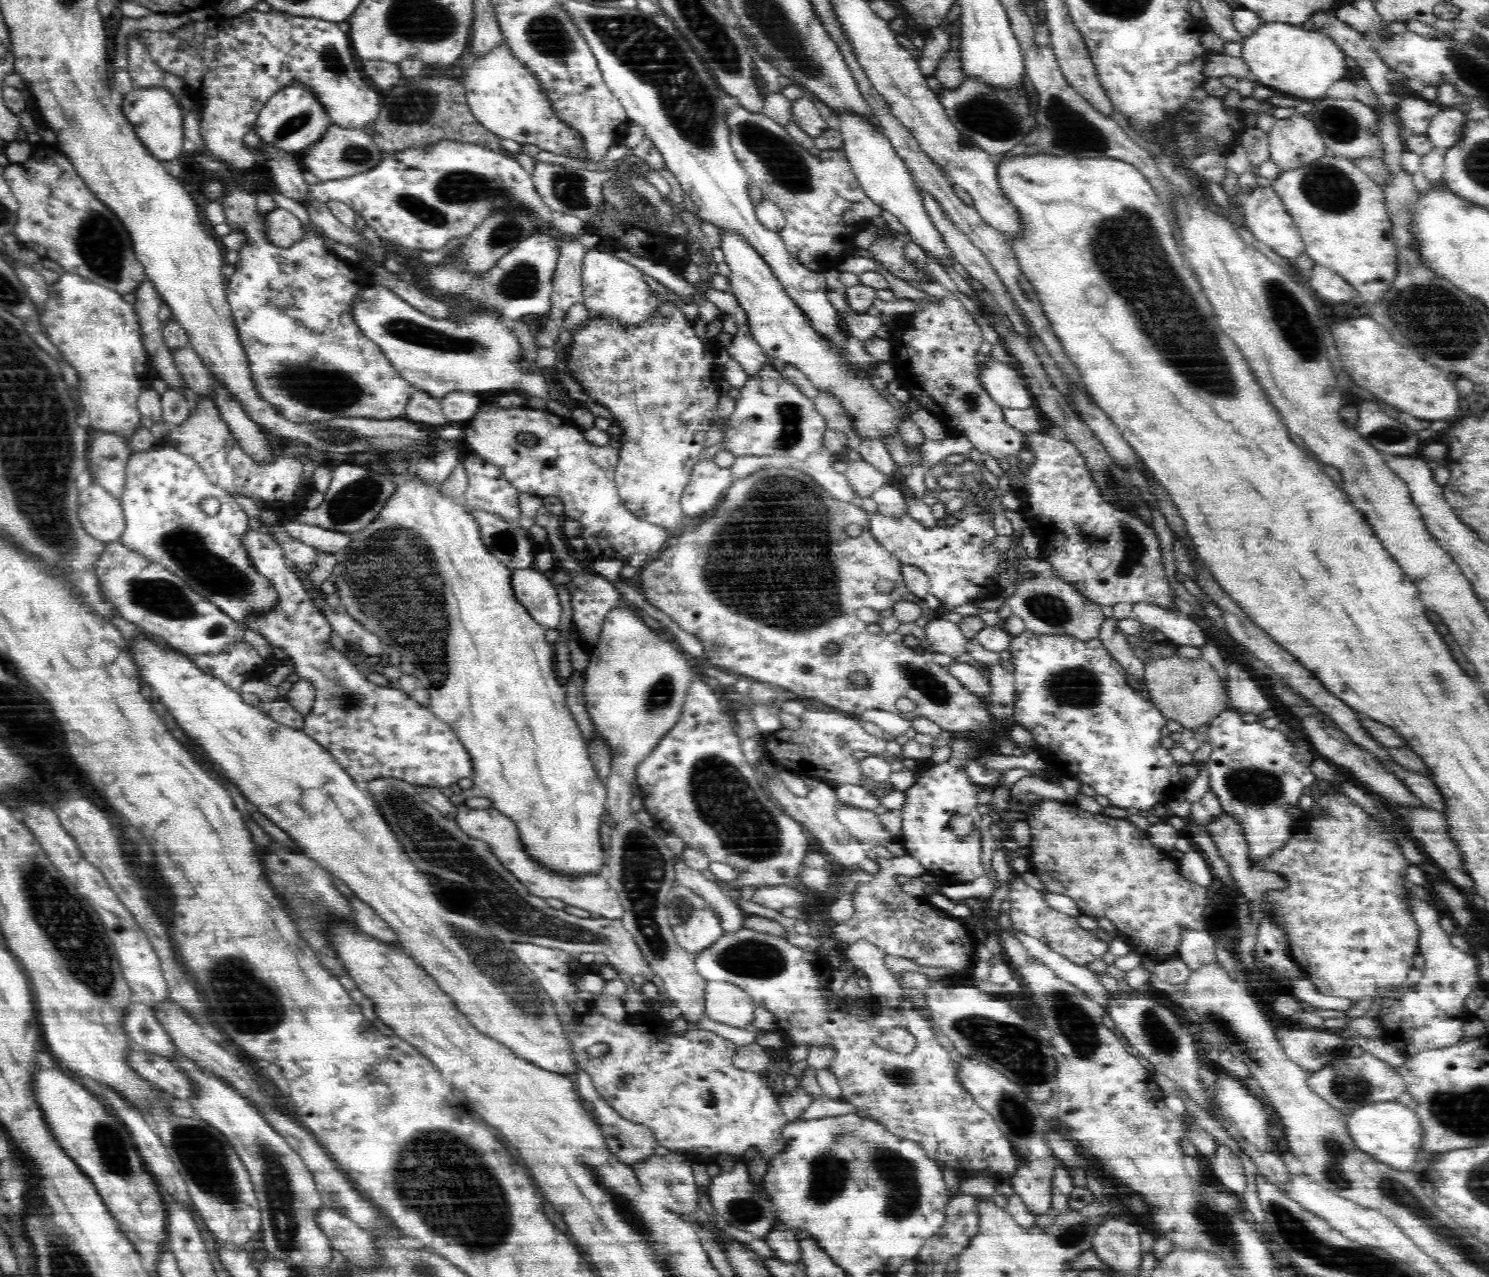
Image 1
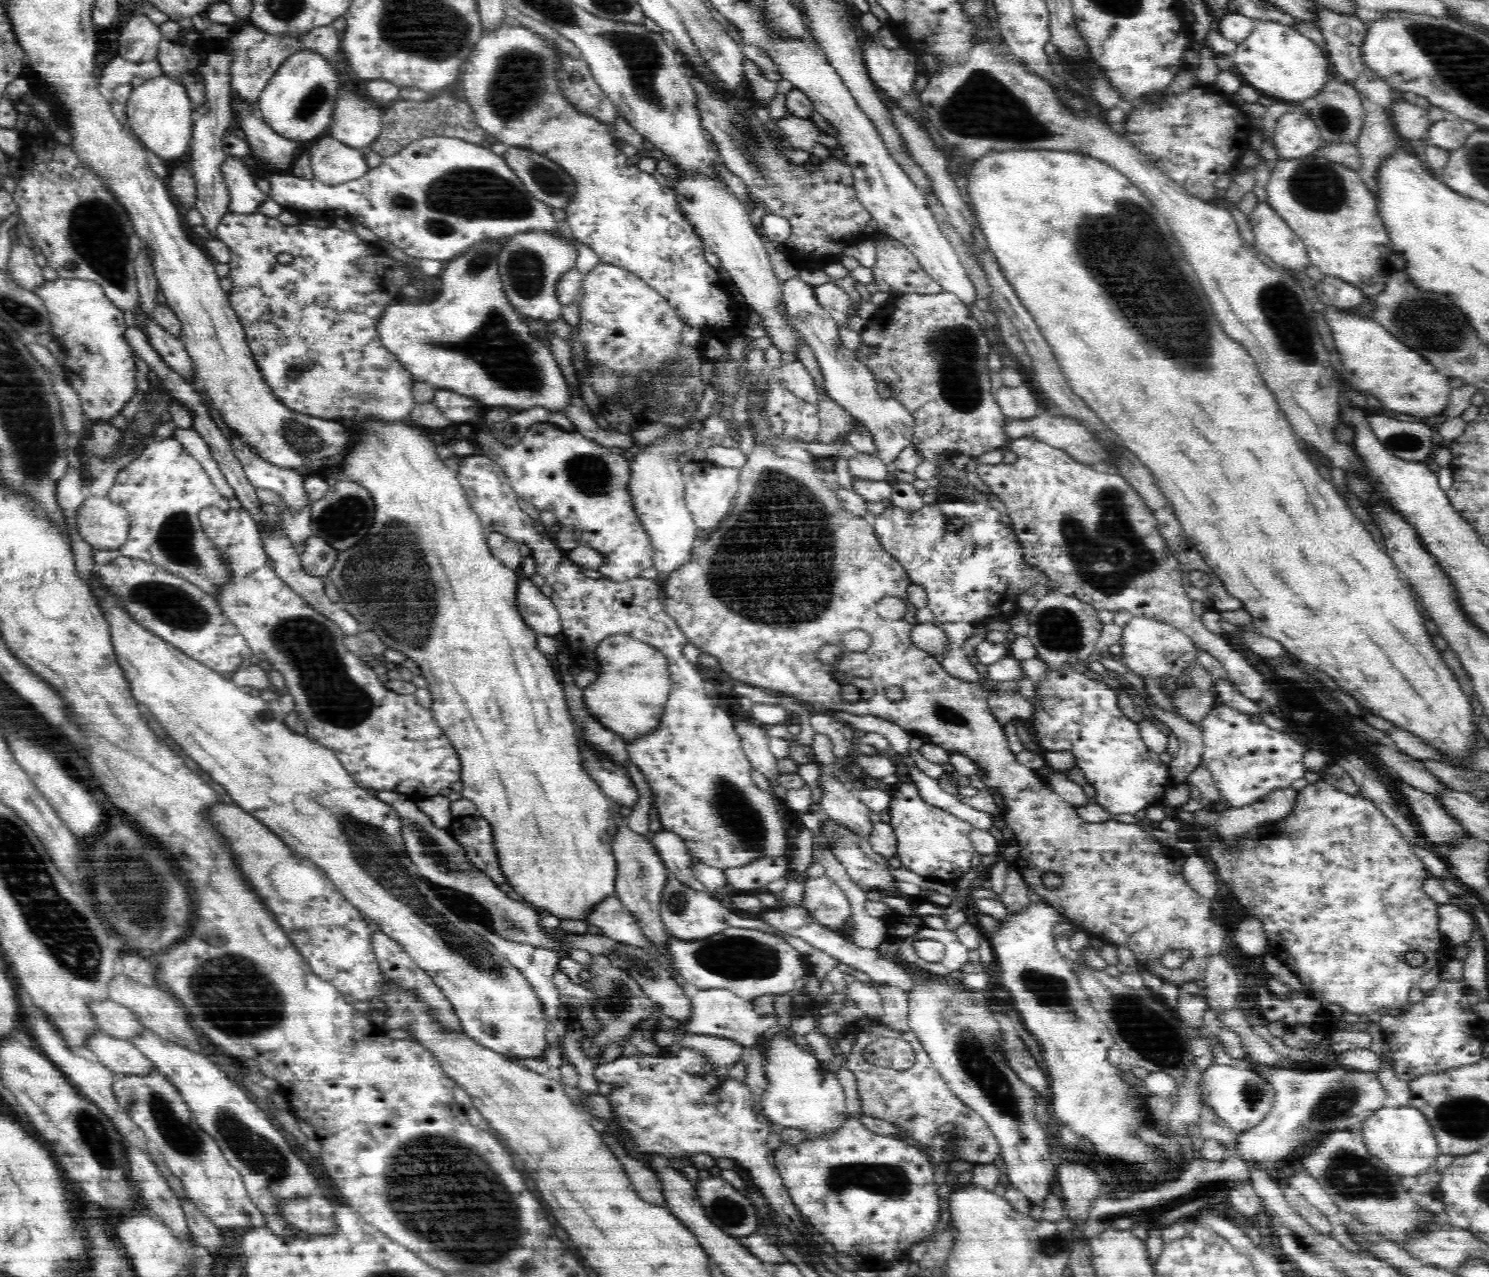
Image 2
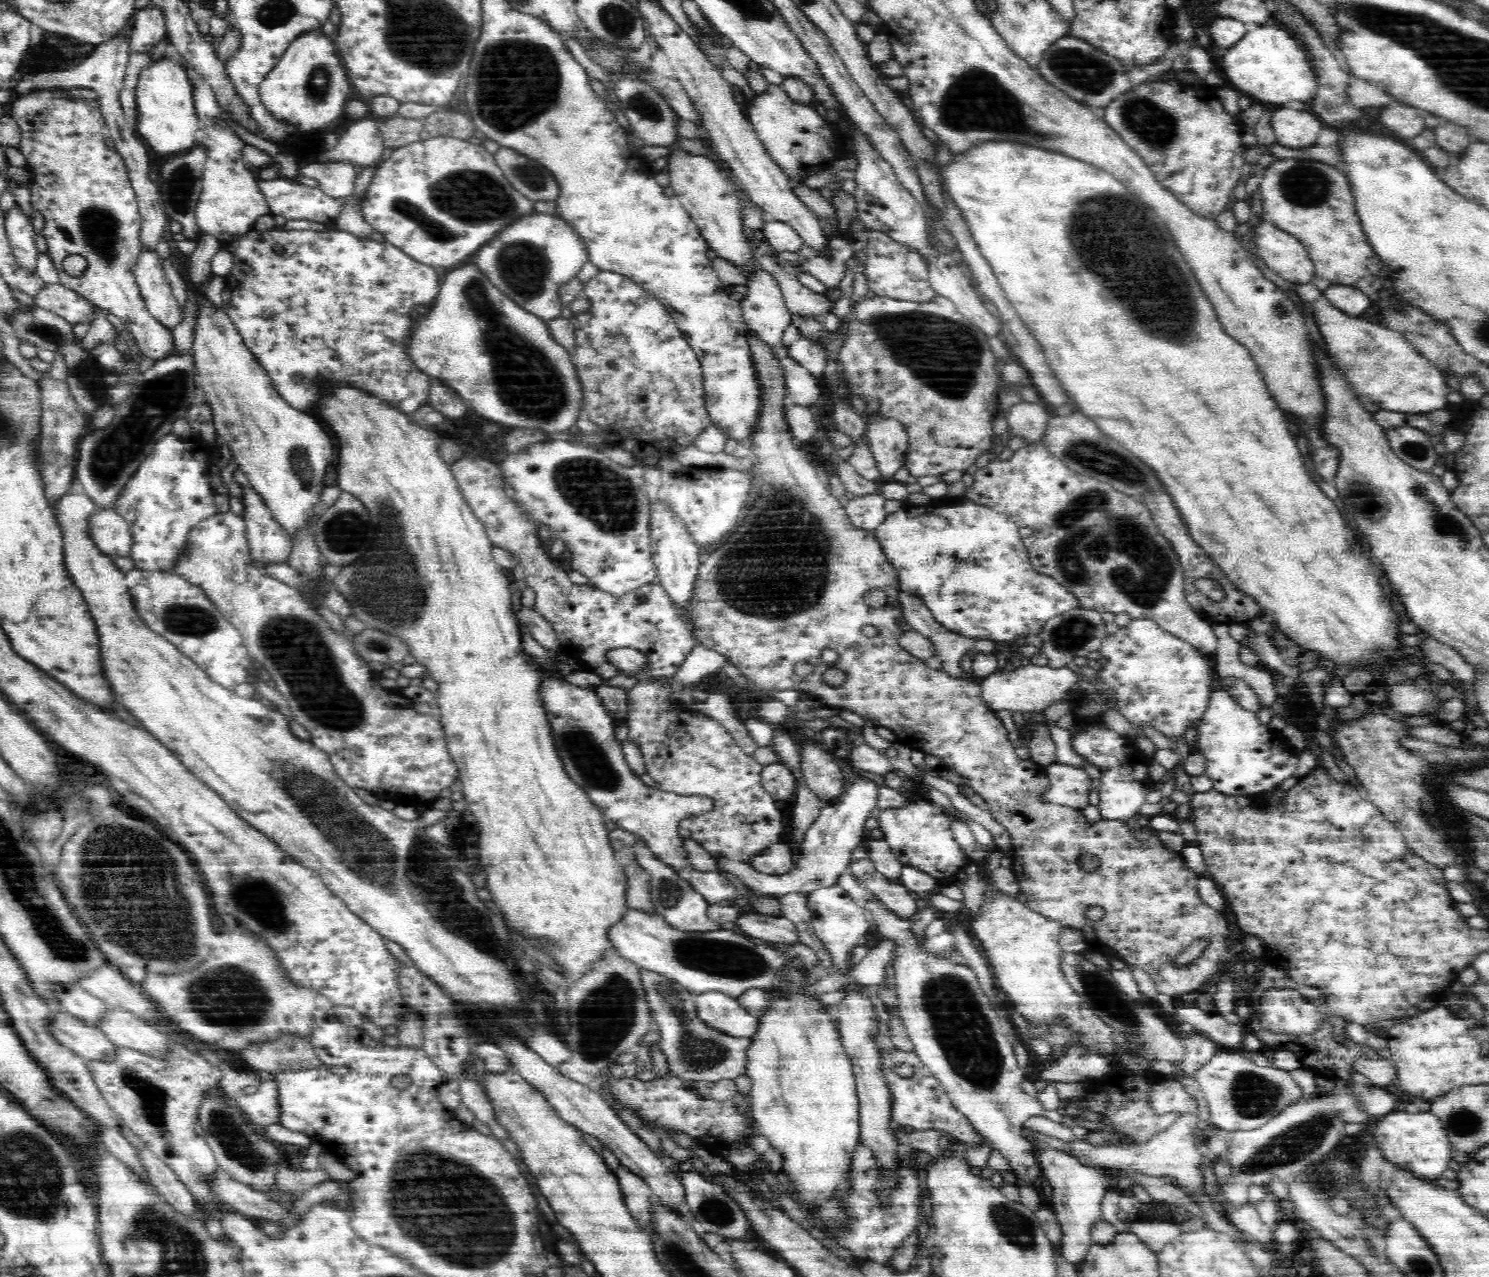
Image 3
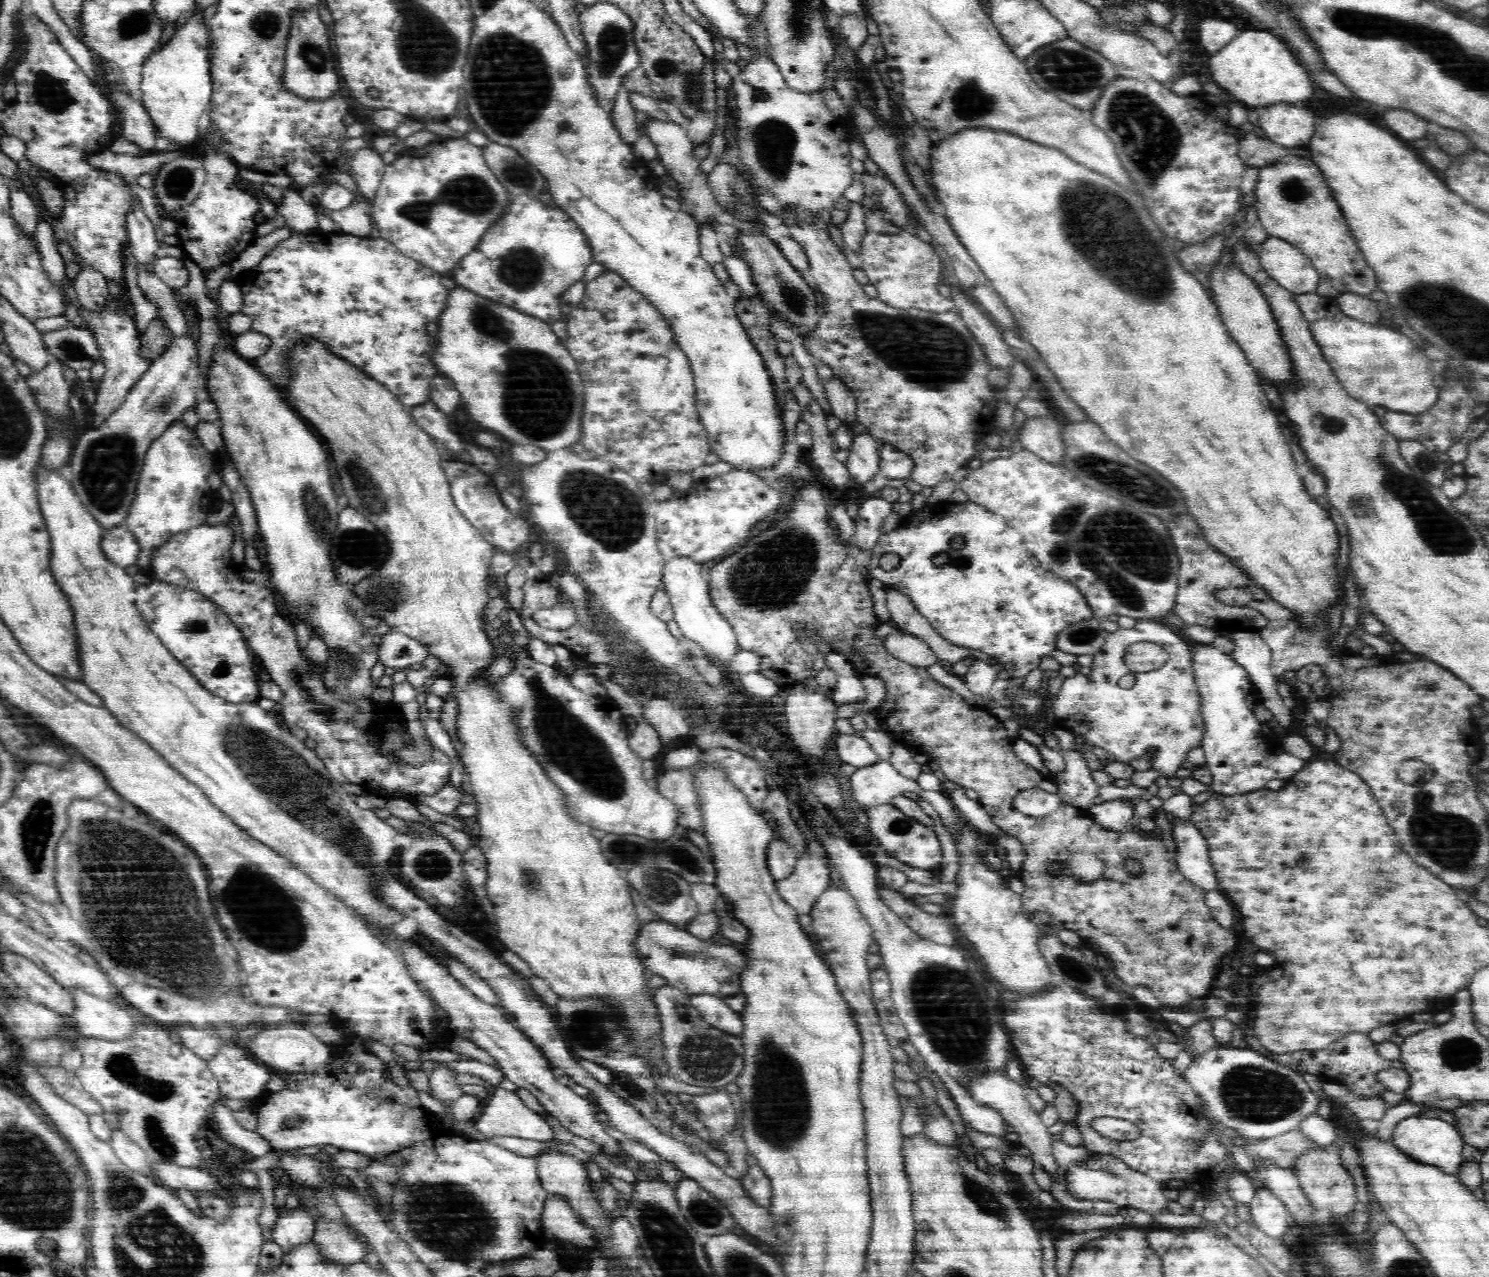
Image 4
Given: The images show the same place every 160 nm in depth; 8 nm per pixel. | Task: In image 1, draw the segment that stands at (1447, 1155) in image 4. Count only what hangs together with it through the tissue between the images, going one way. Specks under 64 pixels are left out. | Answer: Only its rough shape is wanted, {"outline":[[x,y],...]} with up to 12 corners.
{"outline":[[1397,1100],[1358,1106],[1353,1143],[1398,1171],[1418,1170],[1420,1121]]}

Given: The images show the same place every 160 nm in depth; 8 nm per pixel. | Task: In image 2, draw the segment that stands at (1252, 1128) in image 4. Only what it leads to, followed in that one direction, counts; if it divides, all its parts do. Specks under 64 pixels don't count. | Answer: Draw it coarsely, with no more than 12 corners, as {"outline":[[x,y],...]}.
{"outline":[[1212,1063],[1205,1104],[1236,1133],[1270,1112],[1275,1088],[1264,1074]]}

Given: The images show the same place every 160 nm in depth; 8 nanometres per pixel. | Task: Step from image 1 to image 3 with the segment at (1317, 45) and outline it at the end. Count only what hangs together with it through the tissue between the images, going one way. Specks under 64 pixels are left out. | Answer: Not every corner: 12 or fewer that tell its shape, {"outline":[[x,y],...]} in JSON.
{"outline":[[1210,23],[1230,87],[1262,102],[1316,96],[1300,40],[1280,26]]}

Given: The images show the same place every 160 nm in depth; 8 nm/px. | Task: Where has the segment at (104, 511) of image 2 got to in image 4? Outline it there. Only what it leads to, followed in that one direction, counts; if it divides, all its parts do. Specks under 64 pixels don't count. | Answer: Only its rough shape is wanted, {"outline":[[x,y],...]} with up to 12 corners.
{"outline":[[124,525],[110,528],[101,547],[108,560],[136,565],[140,544]]}

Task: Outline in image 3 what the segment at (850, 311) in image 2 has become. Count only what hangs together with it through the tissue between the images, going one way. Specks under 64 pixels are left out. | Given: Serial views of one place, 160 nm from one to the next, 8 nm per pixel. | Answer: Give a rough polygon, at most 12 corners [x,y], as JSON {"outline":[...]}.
{"outline":[[795,276],[779,284],[796,317],[818,318],[833,309],[824,292],[802,286]]}

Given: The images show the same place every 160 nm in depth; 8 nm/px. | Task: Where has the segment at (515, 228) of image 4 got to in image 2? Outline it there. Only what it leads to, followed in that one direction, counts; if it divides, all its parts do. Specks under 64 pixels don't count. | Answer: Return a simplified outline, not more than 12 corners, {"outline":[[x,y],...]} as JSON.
{"outline":[[552,231],[507,237],[497,256],[517,314],[554,323],[576,247]]}

